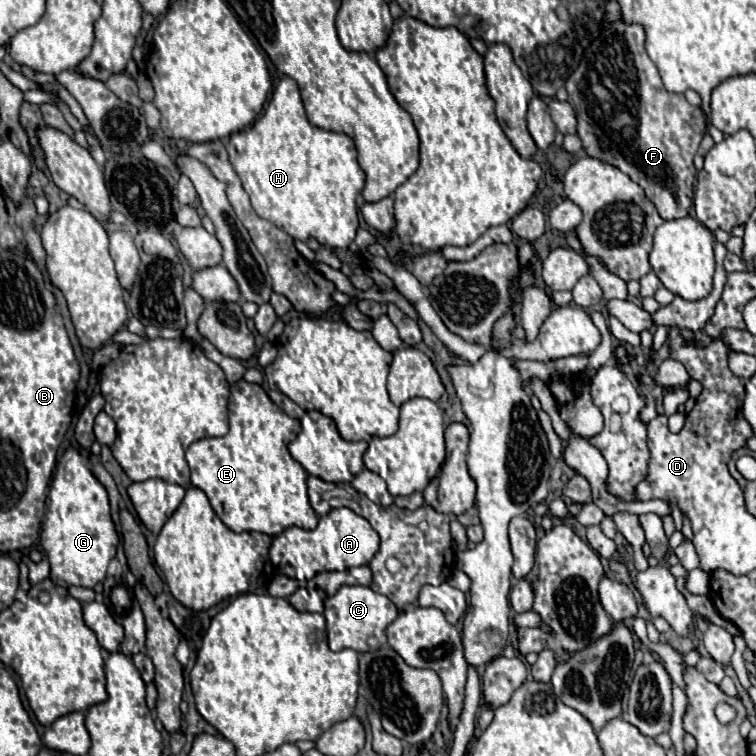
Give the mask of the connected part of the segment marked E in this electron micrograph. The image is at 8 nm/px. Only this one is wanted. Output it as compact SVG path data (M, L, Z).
M240 380L240 382L236 382L236 384L230 386L228 410L230 410L230 432L228 432L226 436L222 436L222 438L202 438L202 440L194 442L194 444L186 450L186 462L188 462L188 466L190 466L190 482L192 482L192 486L200 488L200 490L208 496L208 500L210 500L210 504L212 504L212 510L216 512L216 516L218 516L232 532L262 532L262 534L268 534L268 536L278 536L280 532L284 532L284 530L290 528L290 526L298 526L298 528L304 528L304 530L316 528L318 516L316 516L316 512L312 510L310 502L308 502L306 470L290 456L288 446L286 446L286 444L290 444L290 442L298 436L298 432L300 432L300 422L294 420L294 418L290 418L286 412L282 412L282 410L268 398L268 394L262 390L260 384L250 384L250 382L246 382L246 380Z

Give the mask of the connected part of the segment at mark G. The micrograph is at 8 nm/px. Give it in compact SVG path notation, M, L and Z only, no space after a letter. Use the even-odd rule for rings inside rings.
M68 448L56 464L50 492L48 492L48 508L46 508L46 516L42 522L40 540L42 540L44 554L50 562L50 580L54 584L60 584L62 588L68 588L68 586L94 588L98 582L104 582L108 564L116 556L116 548L118 548L120 540L118 540L116 528L110 518L106 488L94 478L94 474L88 470L84 458L80 456L80 452L76 448Z

